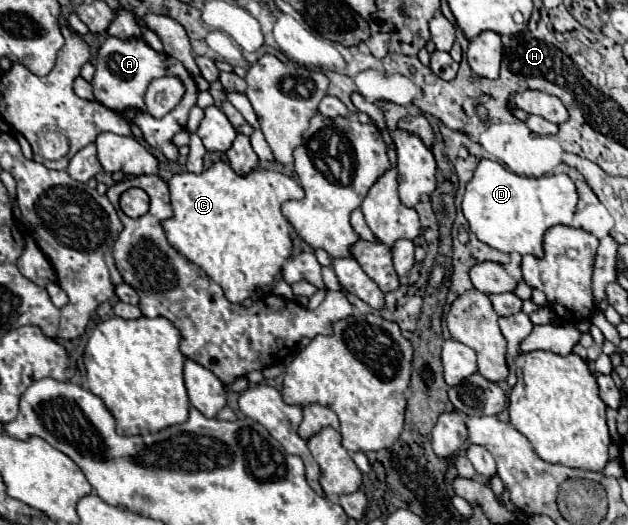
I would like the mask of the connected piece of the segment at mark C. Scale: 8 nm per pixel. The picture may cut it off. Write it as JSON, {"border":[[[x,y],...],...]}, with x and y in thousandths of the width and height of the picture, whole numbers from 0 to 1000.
{"border":[[[349,303],[317,333],[298,326],[275,333],[275,341],[269,345],[269,360],[279,406],[275,417],[260,421],[260,436],[269,451],[269,463],[304,501],[317,505],[339,535],[346,535],[368,577],[387,577],[409,550],[428,543],[447,516],[451,501],[463,490],[467,432],[460,429],[460,421],[454,421],[447,406],[447,387],[457,379],[486,375],[486,364],[467,337],[425,322],[403,322],[390,333],[381,333],[365,318],[361,307]]]}

